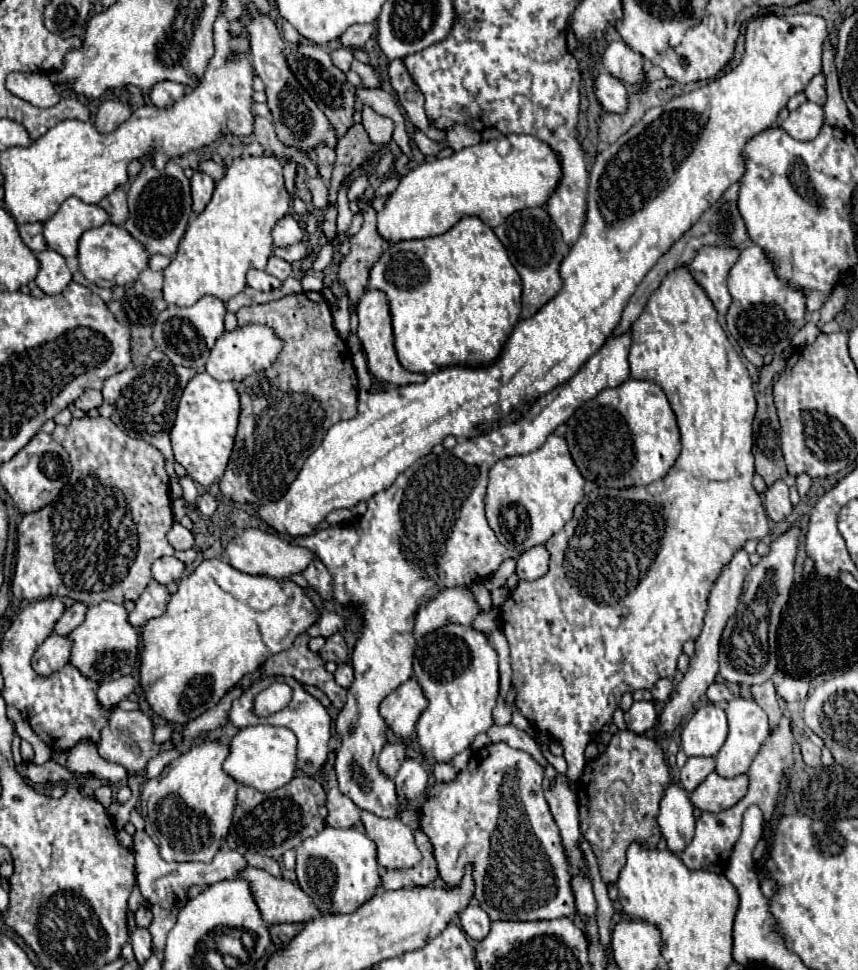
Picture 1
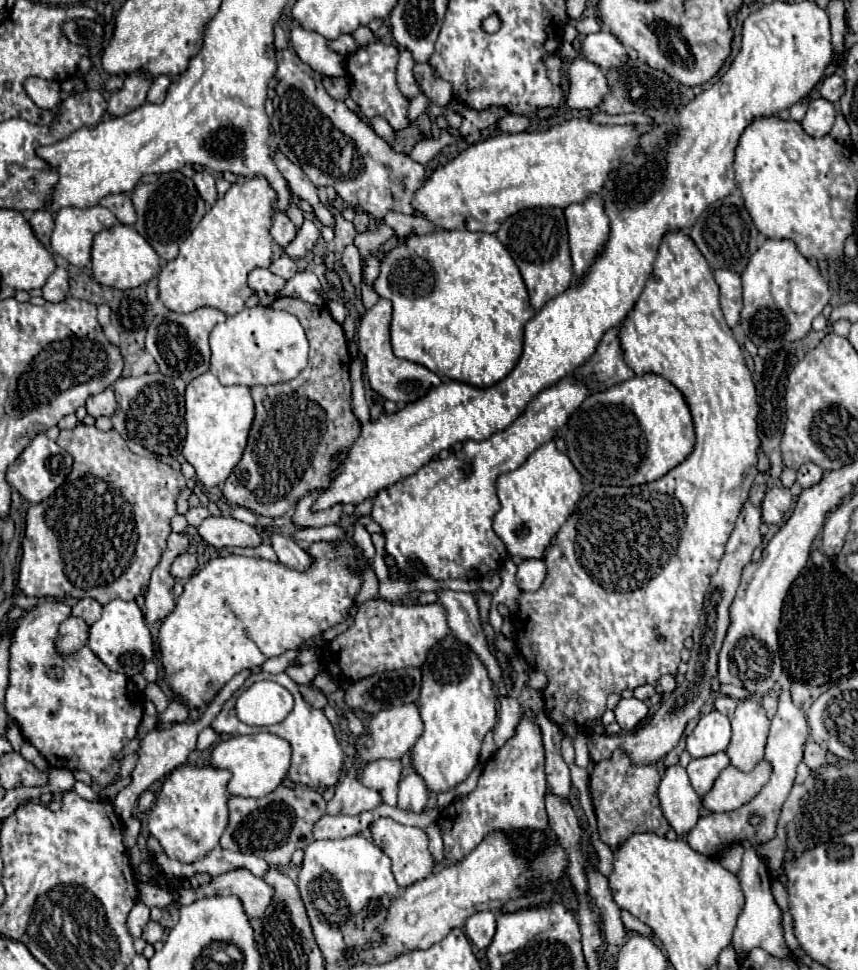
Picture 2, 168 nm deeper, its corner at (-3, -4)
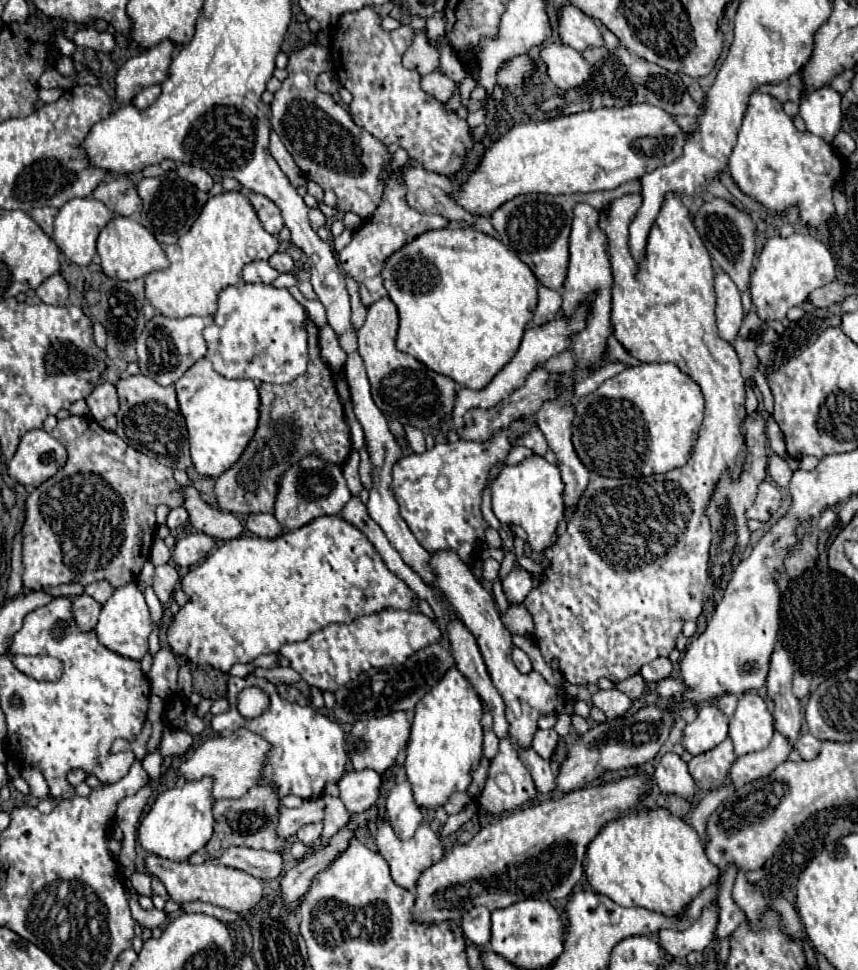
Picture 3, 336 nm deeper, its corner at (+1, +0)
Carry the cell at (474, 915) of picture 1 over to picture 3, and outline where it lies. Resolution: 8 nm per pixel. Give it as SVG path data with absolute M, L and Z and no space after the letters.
M472 907L462 917L464 935L478 947L486 947L490 941L490 911L486 907Z

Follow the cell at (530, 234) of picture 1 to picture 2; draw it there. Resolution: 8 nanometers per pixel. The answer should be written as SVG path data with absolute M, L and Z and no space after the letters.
M560 207L522 209L500 225L500 229L496 231L496 237L504 243L504 247L510 251L512 259L516 261L522 273L522 279L528 287L530 303L536 311L570 287L574 273L572 273L572 261L570 261L570 249L568 249L564 209Z

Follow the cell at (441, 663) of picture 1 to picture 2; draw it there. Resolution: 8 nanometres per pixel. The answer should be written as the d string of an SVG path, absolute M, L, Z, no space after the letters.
M446 637L428 653L418 699L424 733L412 747L412 767L430 791L450 791L472 773L484 735L496 725L496 701L486 669L470 647L462 647L454 637Z

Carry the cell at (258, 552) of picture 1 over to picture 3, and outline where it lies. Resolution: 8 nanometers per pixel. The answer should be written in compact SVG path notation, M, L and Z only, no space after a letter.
M192 485L184 487L184 493L186 493L184 507L190 513L190 525L196 531L206 533L214 539L222 539L222 541L236 539L242 535L244 527L234 513L228 513L228 511L222 511L204 503L200 499L200 493Z

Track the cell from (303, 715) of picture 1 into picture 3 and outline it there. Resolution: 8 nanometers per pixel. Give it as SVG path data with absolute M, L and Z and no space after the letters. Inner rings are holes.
M248 675L248 677L230 677L230 679L228 679L226 699L230 701L230 709L228 709L226 713L222 713L222 715L214 715L214 717L212 717L212 729L214 729L214 731L236 731L236 729L240 729L240 727L246 727L246 729L262 735L262 737L272 745L272 749L270 749L270 753L268 753L268 763L266 763L262 775L264 775L270 783L276 785L280 797L298 795L298 797L302 797L302 799L314 799L314 797L320 797L320 795L322 795L322 791L324 791L324 787L326 787L328 783L338 783L338 781L340 781L340 777L345 773L348 754L345 748L344 731L340 729L338 723L330 721L328 717L324 717L324 715L322 715L320 711L316 711L314 707L300 707L298 703L286 701L284 697L280 697L278 687L276 687L274 683L270 683L268 679L262 679L262 677L254 677L254 675ZM248 685L258 685L258 687L262 687L264 691L268 691L268 695L270 695L270 709L268 709L264 715L260 715L260 717L256 717L256 719L250 719L250 721L242 719L240 713L238 713L238 709L236 709L236 695L238 695L244 687L248 687Z

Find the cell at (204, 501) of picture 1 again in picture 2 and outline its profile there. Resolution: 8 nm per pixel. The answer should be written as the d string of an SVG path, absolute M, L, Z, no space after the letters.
M192 507L188 513L186 513L186 521L188 521L188 525L190 527L198 527L206 517L210 517L210 513L208 513L208 509L206 507Z

